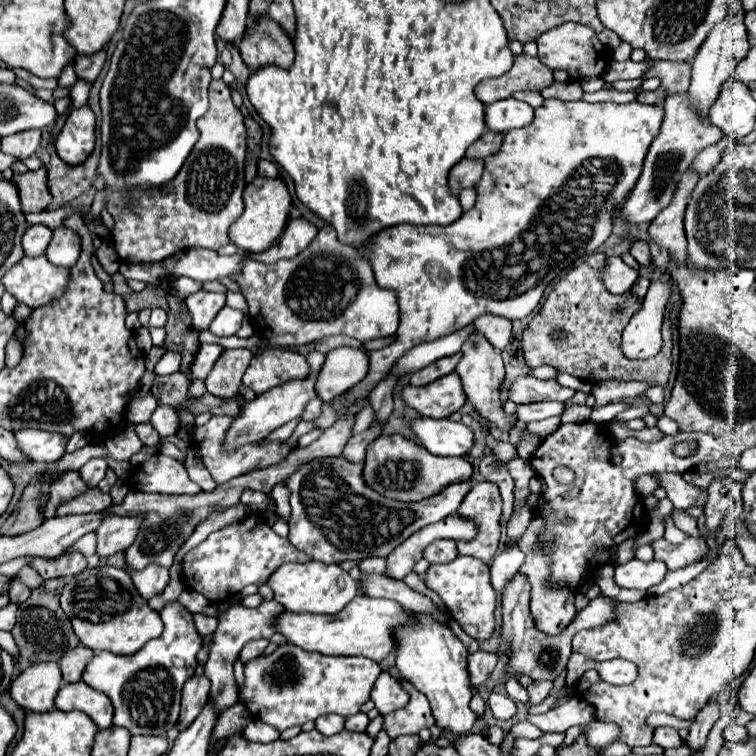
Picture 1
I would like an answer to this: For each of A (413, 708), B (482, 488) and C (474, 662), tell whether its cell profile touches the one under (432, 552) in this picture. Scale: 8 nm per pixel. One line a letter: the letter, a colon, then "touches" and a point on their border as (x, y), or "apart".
A: apart
B: touches (457, 549)
C: apart

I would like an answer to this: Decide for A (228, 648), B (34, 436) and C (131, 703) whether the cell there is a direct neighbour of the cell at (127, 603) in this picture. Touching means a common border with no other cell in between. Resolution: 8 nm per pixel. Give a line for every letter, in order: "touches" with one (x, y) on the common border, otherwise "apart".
A: apart
B: apart
C: touches (141, 647)

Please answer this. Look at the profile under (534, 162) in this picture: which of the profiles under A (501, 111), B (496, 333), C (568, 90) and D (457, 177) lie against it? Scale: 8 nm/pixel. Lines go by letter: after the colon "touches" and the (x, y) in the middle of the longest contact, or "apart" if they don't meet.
A: touches (524, 126)
B: touches (494, 315)
C: touches (562, 100)
D: touches (481, 175)

